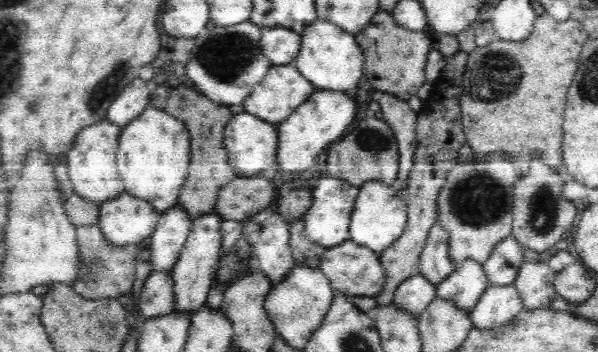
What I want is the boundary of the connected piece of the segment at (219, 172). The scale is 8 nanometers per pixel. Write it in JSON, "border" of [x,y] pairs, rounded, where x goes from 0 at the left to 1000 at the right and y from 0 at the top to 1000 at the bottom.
{"border":[[[319,239],[289,247],[274,310],[283,327],[304,344],[318,378],[319,460],[294,588],[314,602],[318,631],[323,631],[341,608],[358,605],[368,534],[396,506],[383,466],[383,440],[375,412],[375,369],[390,324],[383,301],[351,284]]]}

